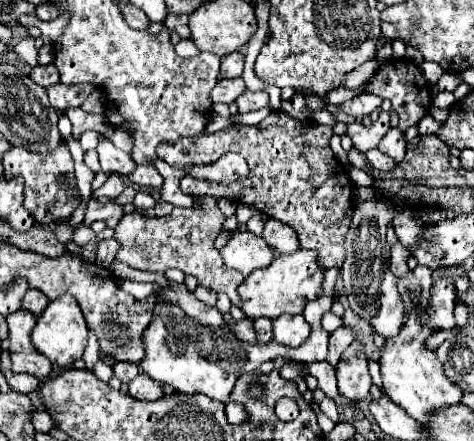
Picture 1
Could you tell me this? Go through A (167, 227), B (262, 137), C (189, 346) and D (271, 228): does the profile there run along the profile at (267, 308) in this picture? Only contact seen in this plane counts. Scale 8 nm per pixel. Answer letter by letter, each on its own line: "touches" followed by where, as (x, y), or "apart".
A: touches (239, 294)
B: touches (317, 256)
C: touches (318, 295)
D: touches (287, 253)

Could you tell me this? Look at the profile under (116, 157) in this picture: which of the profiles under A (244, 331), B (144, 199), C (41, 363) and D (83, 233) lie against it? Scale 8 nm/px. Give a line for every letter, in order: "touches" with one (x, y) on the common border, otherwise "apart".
A: apart
B: apart
C: apart
D: apart

